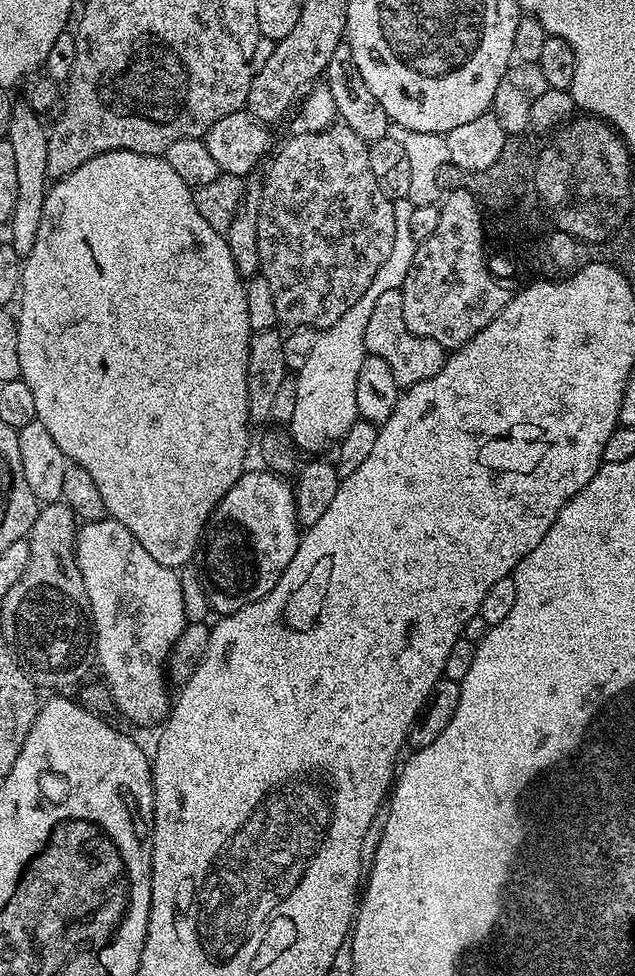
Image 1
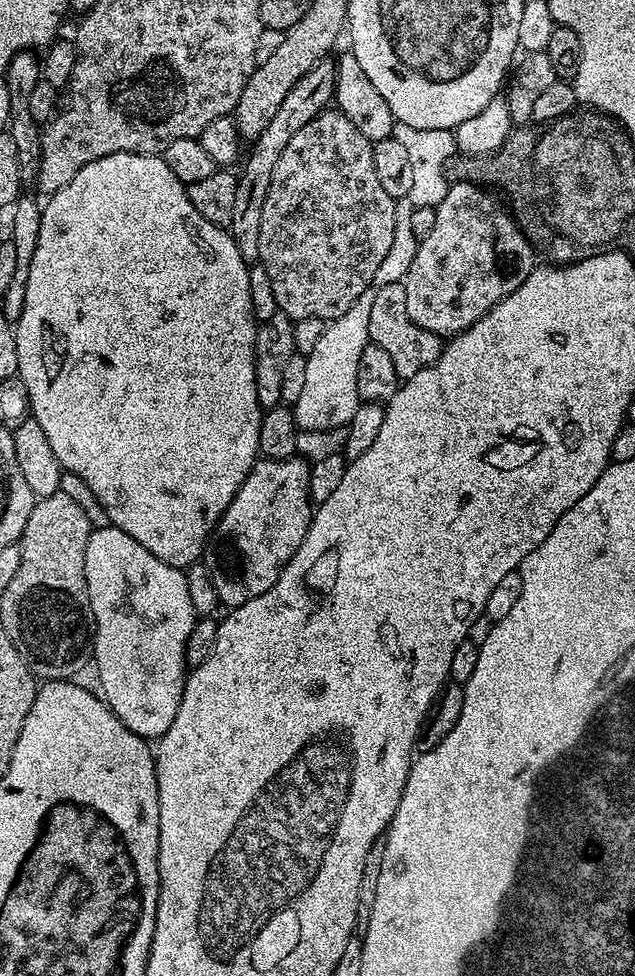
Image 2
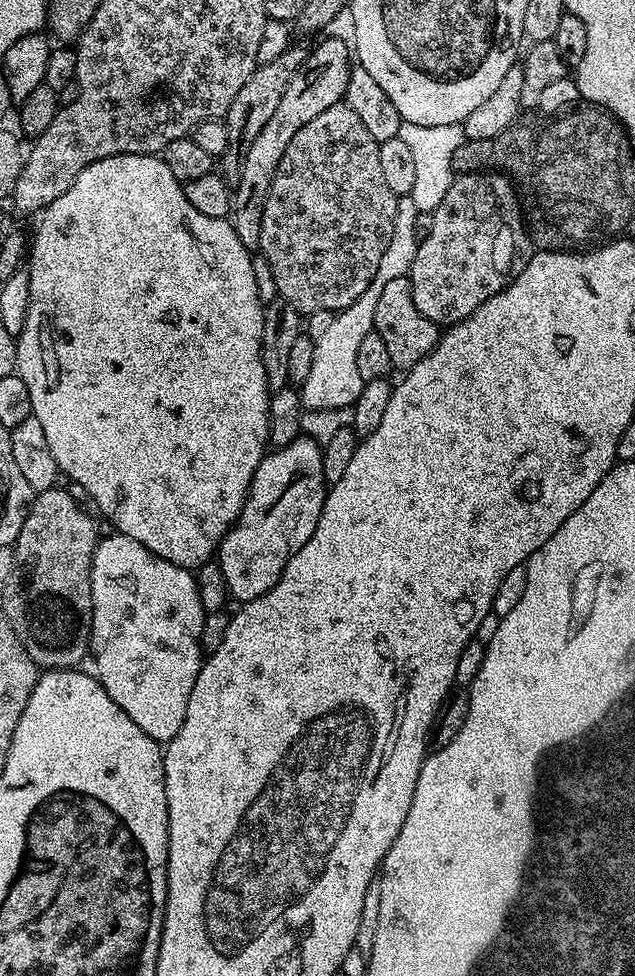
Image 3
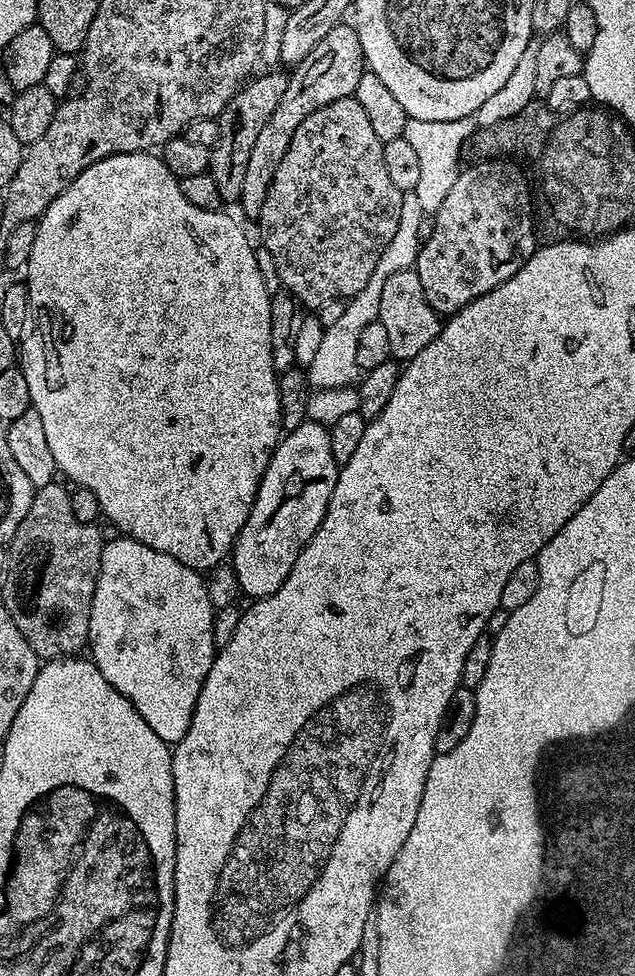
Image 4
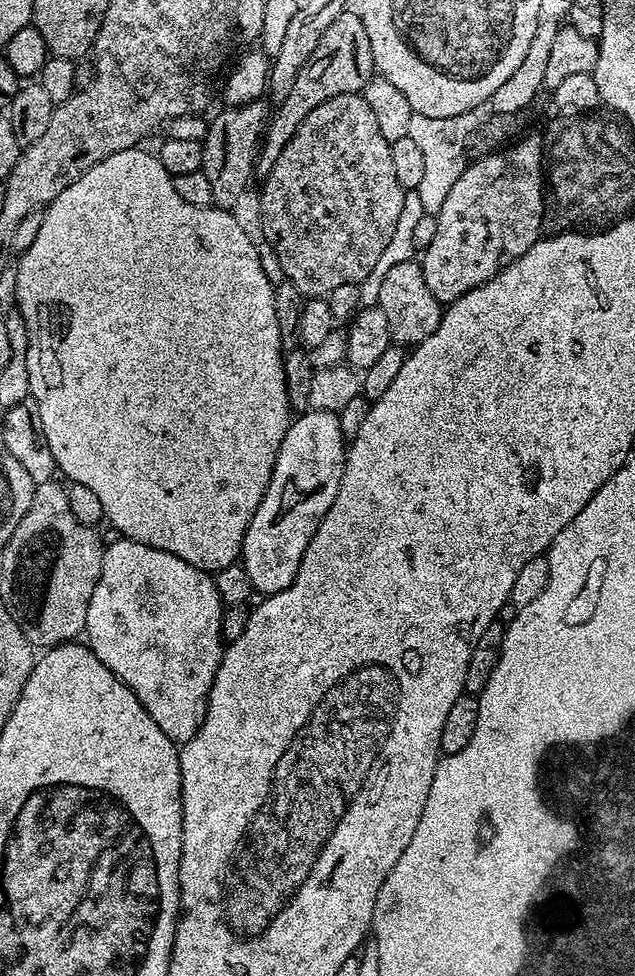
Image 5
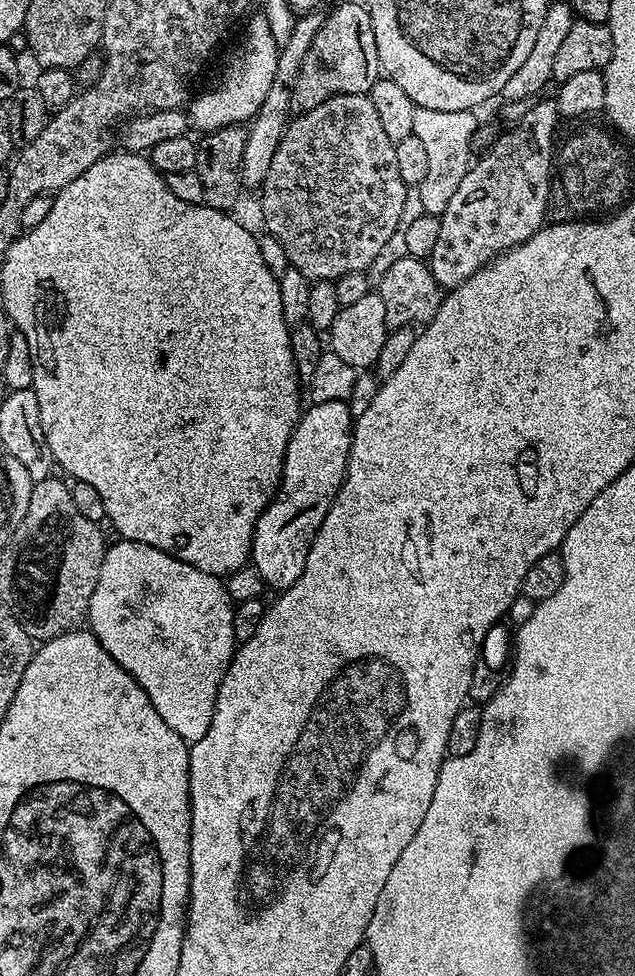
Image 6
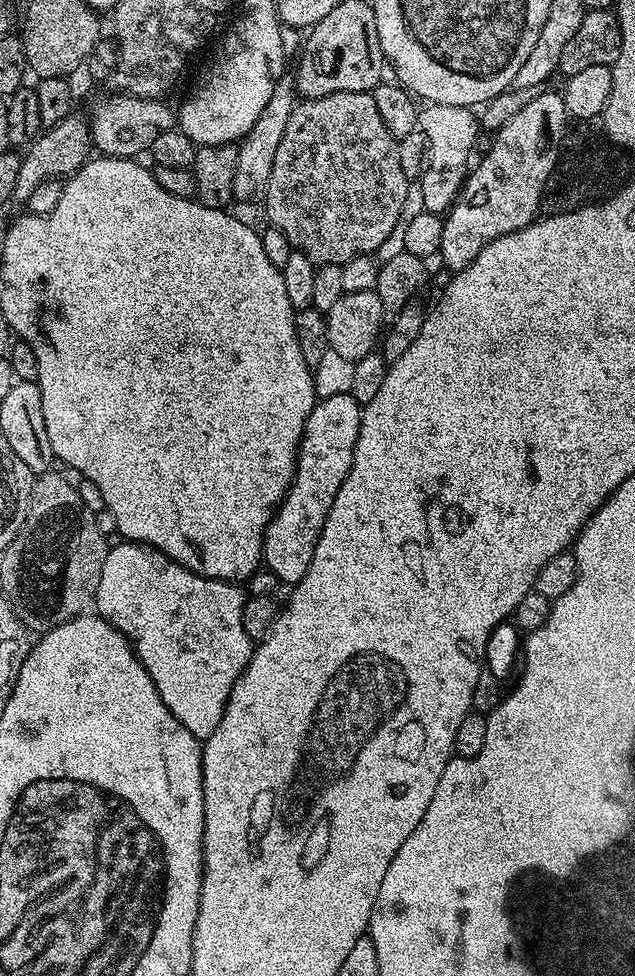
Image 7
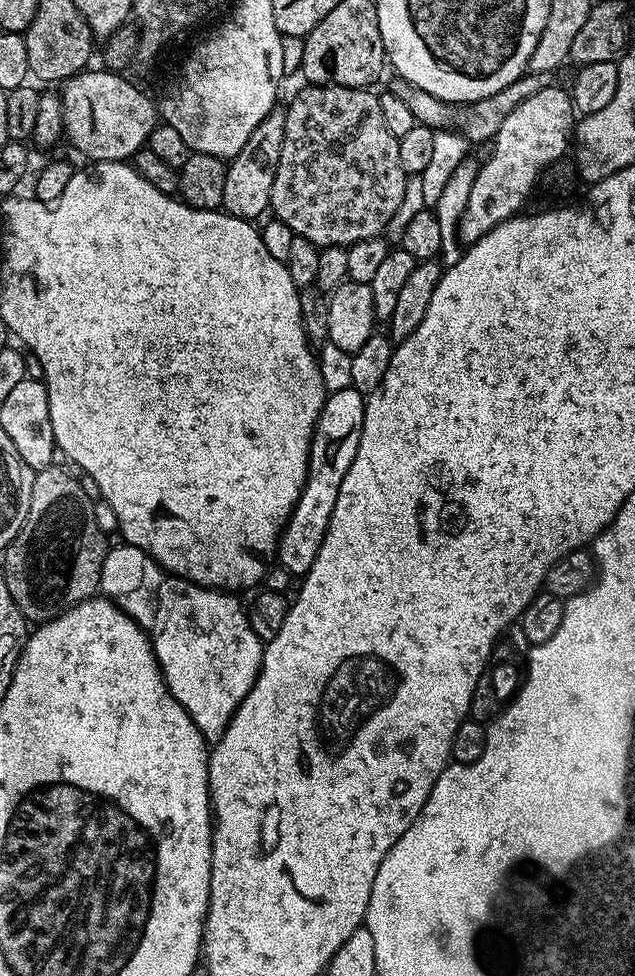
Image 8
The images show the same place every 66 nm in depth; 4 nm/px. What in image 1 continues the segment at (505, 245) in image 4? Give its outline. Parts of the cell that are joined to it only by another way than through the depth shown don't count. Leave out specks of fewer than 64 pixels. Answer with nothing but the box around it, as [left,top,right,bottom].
[400,187,514,350]

